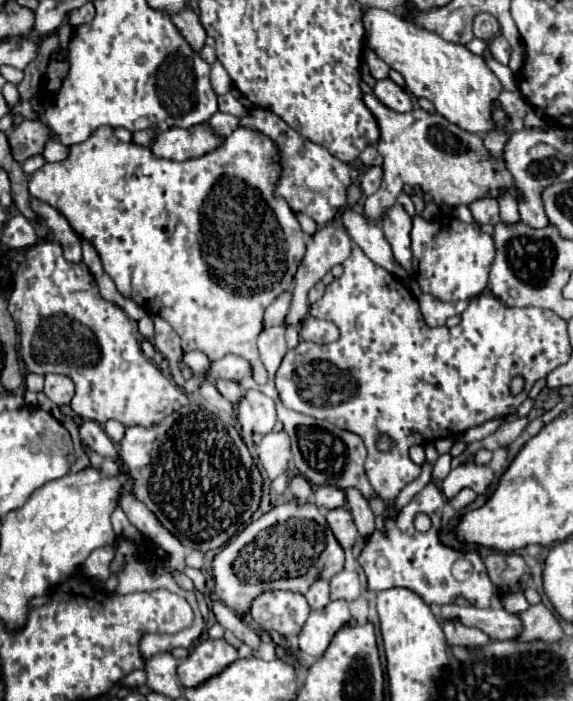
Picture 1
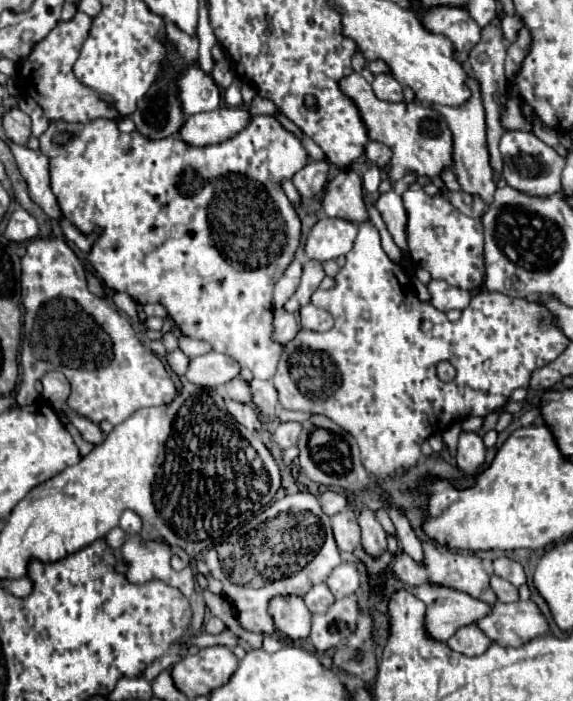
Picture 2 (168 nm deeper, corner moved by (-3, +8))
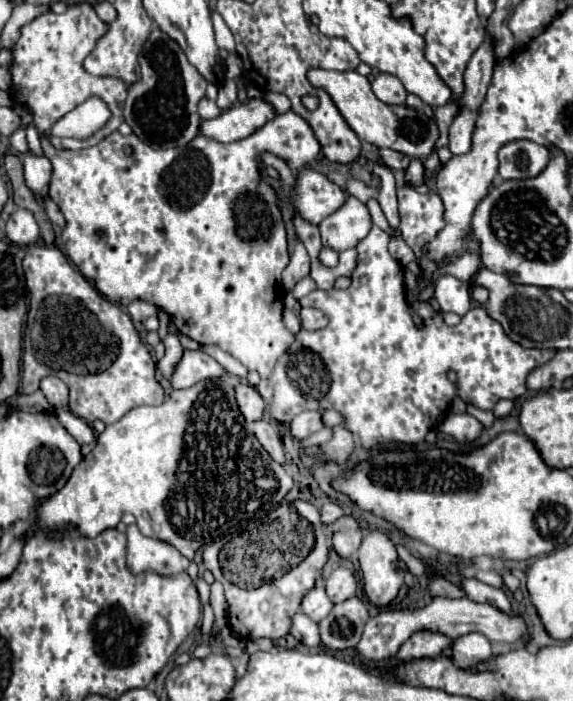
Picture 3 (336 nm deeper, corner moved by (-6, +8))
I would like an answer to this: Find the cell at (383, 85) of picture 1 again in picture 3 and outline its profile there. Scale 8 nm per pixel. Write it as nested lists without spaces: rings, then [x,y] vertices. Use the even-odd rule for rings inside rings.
[[[379,73],[375,77],[373,93],[377,95],[377,99],[381,99],[387,105],[403,105],[407,97],[403,83],[395,75],[387,75],[387,73]]]

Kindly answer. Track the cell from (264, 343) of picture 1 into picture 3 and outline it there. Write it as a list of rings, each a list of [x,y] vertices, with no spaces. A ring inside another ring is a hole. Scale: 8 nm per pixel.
[[[285,309],[285,311],[283,311],[283,323],[285,323],[285,327],[287,327],[293,335],[297,335],[299,329],[301,329],[301,321],[299,321],[299,317],[297,317],[291,309]]]

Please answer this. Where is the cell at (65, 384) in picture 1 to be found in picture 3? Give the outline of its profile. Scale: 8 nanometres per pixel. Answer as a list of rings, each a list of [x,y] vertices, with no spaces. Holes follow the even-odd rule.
[[[45,377],[41,381],[41,391],[45,393],[45,397],[47,397],[51,407],[55,407],[55,409],[67,407],[67,403],[69,403],[69,389],[59,377]]]

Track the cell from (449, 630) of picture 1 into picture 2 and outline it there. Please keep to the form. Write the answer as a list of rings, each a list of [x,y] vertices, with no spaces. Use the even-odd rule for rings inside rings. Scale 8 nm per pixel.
[[[466,625],[460,627],[454,633],[454,637],[450,637],[448,647],[462,655],[474,657],[474,655],[482,655],[490,647],[490,639],[476,625]]]

